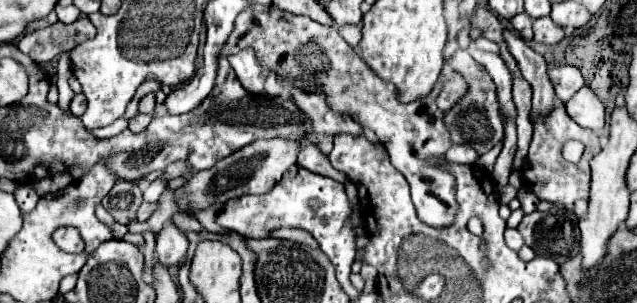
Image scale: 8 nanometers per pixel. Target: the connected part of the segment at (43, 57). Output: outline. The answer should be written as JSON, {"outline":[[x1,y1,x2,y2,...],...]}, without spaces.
{"outline":[[80,16,72,24,56,22,44,30,24,34,18,40,18,48,24,54,28,54,36,64,44,64,94,36,96,36,94,24,86,16]]}

